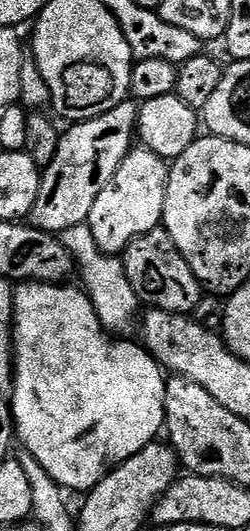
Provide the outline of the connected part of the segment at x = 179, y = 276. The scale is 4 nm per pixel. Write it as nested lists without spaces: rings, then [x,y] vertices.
[[[160,228],[133,240],[133,244],[129,244],[122,255],[122,260],[129,276],[129,284],[133,284],[133,292],[137,292],[144,307],[184,316],[194,315],[198,311],[205,291],[193,268],[189,268],[185,256],[181,256],[177,244],[173,244],[167,230]]]

